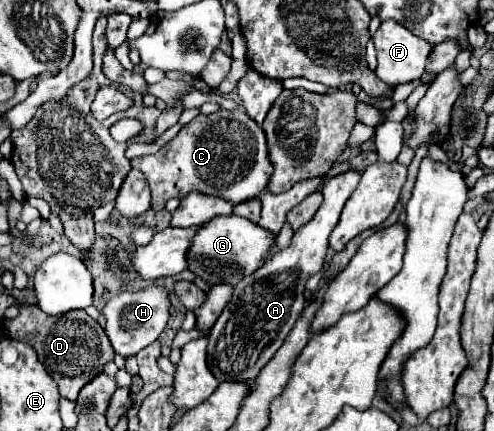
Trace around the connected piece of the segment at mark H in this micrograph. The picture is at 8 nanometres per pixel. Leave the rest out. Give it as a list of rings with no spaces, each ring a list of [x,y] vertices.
[[[159,284],[147,286],[147,288],[137,290],[137,292],[121,292],[121,294],[113,296],[103,306],[101,314],[105,318],[105,332],[111,340],[111,346],[115,348],[115,352],[119,352],[121,356],[127,358],[127,356],[137,354],[141,348],[149,346],[151,342],[155,342],[167,326],[169,306],[171,306],[169,294]]]

